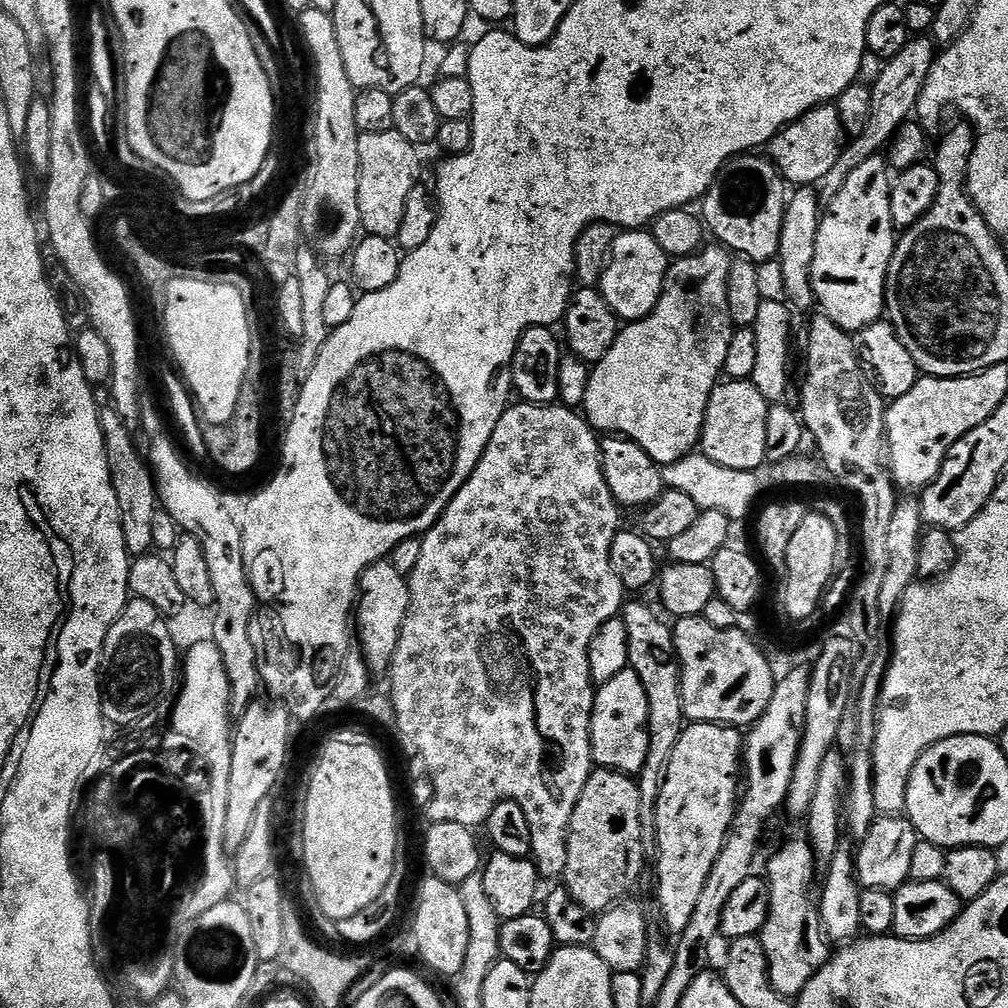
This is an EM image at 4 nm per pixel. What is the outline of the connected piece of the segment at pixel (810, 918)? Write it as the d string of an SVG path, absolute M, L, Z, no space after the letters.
M807 839L786 841L768 860L766 879L770 890L770 914L759 937L770 966L770 982L774 982L774 990L778 990L778 994L789 998L799 997L803 988L814 978L814 974L821 972L830 958L830 944L820 925L818 896L815 891L812 893L812 887L816 884L816 867L818 861Z

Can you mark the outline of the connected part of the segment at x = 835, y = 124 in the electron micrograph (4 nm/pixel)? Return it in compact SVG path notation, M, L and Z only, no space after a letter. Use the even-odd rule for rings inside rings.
M829 102L786 125L766 146L766 155L789 185L816 186L830 170L834 170L834 162L838 162L845 140L846 133L838 118L838 110L835 103Z

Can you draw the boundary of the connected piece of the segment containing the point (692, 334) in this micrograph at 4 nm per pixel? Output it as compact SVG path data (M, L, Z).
M705 246L692 256L679 257L669 267L658 306L646 319L621 327L610 354L594 365L590 386L586 386L582 412L597 433L633 440L661 466L678 463L699 445L710 394L721 383L724 372L734 331L728 305L728 279L734 260L723 247L715 247Z

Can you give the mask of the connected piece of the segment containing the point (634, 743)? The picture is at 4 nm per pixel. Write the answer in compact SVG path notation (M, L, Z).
M632 671L618 674L618 678L610 678L610 682L599 685L596 693L596 705L592 711L592 759L599 767L608 768L612 772L624 772L635 777L646 766L646 754L650 746L648 733L648 703L646 690Z

